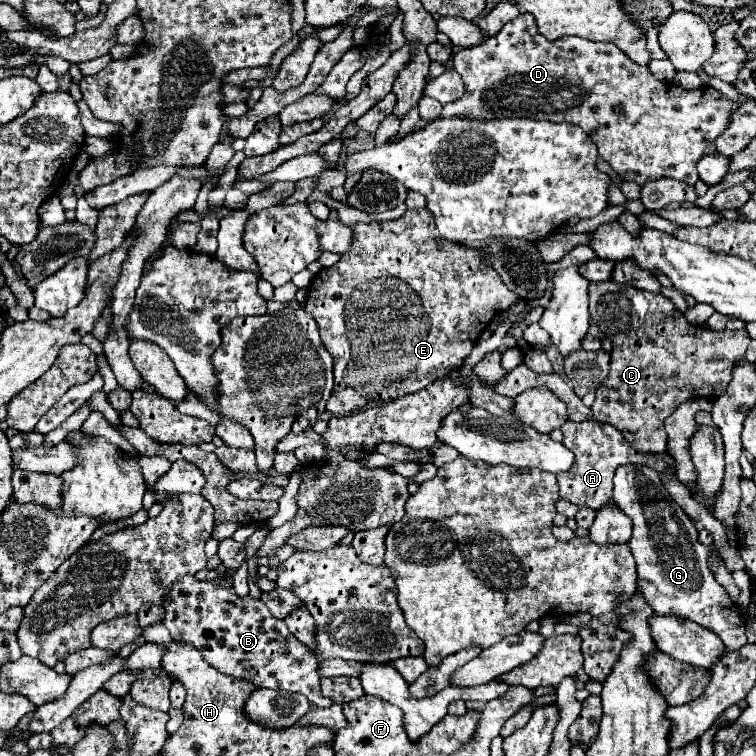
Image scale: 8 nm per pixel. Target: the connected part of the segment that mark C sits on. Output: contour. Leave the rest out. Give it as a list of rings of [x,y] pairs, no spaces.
[[[613,280],[589,284],[589,314],[599,328],[599,336],[609,338],[613,344],[611,372],[605,378],[603,388],[597,388],[597,398],[591,406],[593,416],[597,422],[615,426],[637,452],[645,452],[645,454],[667,452],[667,432],[663,422],[667,416],[675,412],[675,408],[681,402],[691,398],[701,398],[701,396],[715,400],[725,392],[727,384],[733,378],[735,366],[745,358],[747,344],[751,342],[745,330],[713,332],[697,324],[689,324],[669,298],[661,294],[653,296],[625,284],[617,286],[617,282]]]

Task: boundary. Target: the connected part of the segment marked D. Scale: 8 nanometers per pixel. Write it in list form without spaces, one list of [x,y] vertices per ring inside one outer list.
[[[519,14],[515,20],[507,22],[499,34],[487,38],[483,44],[479,46],[473,46],[473,48],[461,48],[459,52],[453,54],[453,68],[461,74],[463,82],[465,82],[465,96],[463,100],[455,100],[447,106],[443,106],[443,112],[441,112],[441,118],[443,116],[455,116],[455,114],[461,114],[461,116],[473,116],[475,120],[481,120],[481,118],[493,118],[493,116],[517,116],[517,118],[537,118],[537,120],[549,120],[549,122],[569,122],[569,124],[577,124],[581,126],[589,136],[591,140],[597,144],[599,148],[599,156],[609,162],[609,166],[621,174],[625,180],[631,180],[631,182],[637,182],[637,184],[645,184],[649,180],[657,180],[657,178],[675,178],[679,182],[687,182],[687,184],[695,184],[699,180],[699,174],[697,174],[697,160],[705,154],[713,154],[715,148],[713,148],[713,140],[727,128],[729,124],[729,116],[731,116],[731,110],[735,108],[733,102],[729,102],[721,92],[717,92],[715,88],[711,86],[701,86],[697,90],[683,90],[681,86],[675,86],[671,82],[659,82],[647,66],[641,66],[641,64],[635,64],[625,52],[621,52],[615,44],[611,42],[591,42],[591,40],[585,40],[585,38],[579,38],[579,36],[561,36],[561,40],[547,40],[545,36],[541,36],[537,32],[537,24],[533,20],[533,16],[529,14]]]

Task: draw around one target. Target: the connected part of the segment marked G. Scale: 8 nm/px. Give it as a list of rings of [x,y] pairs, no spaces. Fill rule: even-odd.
[[[625,464],[617,468],[613,484],[613,500],[633,520],[629,548],[637,562],[637,584],[651,608],[661,616],[673,614],[715,632],[727,652],[741,648],[741,644],[747,642],[745,616],[741,608],[729,600],[727,590],[715,580],[709,568],[709,558],[715,550],[697,540],[695,522],[669,496],[659,474],[643,464]]]

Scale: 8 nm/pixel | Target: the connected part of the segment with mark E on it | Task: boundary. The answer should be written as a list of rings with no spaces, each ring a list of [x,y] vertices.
[[[427,208],[407,210],[401,218],[393,220],[393,222],[371,222],[371,224],[359,222],[359,224],[353,226],[353,234],[355,234],[353,248],[349,252],[345,252],[339,258],[337,264],[329,266],[329,268],[323,268],[313,278],[313,282],[309,286],[309,292],[307,292],[307,300],[305,300],[305,312],[315,318],[317,326],[319,326],[319,332],[321,332],[321,340],[323,340],[327,352],[333,356],[333,362],[335,362],[335,386],[333,386],[333,394],[327,402],[327,414],[333,414],[333,416],[351,414],[355,410],[365,408],[365,404],[383,404],[383,402],[401,398],[405,394],[413,394],[413,392],[423,390],[433,380],[445,376],[451,368],[461,366],[463,360],[471,354],[471,350],[475,346],[475,340],[489,326],[489,322],[493,318],[497,318],[499,314],[503,314],[513,304],[521,302],[521,298],[505,286],[505,282],[493,270],[493,266],[487,264],[481,258],[479,248],[467,248],[463,244],[449,242],[449,240],[437,236],[437,228],[433,224],[433,214]]]

